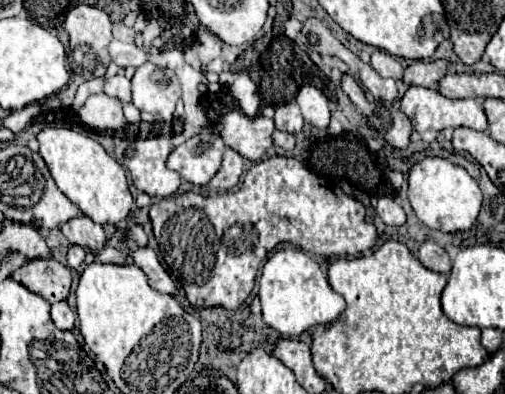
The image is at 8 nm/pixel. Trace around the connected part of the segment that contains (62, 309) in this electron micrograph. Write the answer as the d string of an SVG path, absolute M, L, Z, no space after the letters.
M59 301L51 305L51 319L59 329L73 329L75 323L75 313L71 311L71 307L67 305L67 301Z

